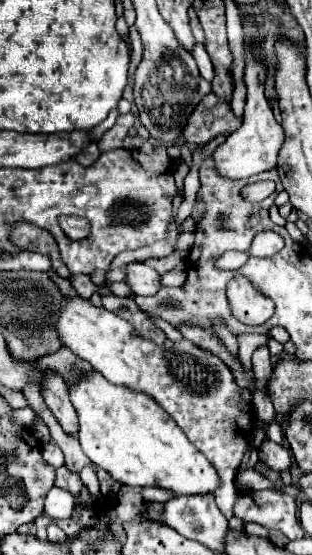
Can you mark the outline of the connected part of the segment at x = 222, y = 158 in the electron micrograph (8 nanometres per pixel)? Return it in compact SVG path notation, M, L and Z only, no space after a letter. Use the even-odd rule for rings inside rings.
M249 59L245 67L245 85L247 85L247 105L245 105L245 121L241 129L231 133L213 153L217 173L229 179L247 179L251 175L259 175L263 171L277 167L277 153L285 141L283 127L275 121L269 101L263 93L265 81L265 63L257 59Z

